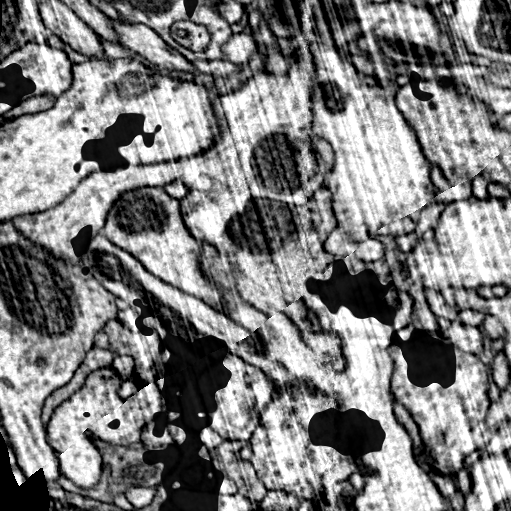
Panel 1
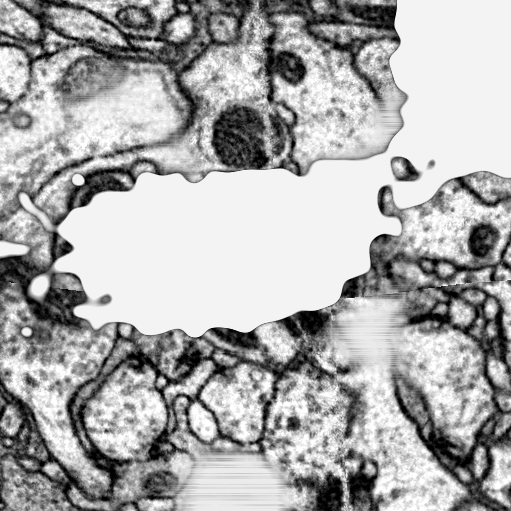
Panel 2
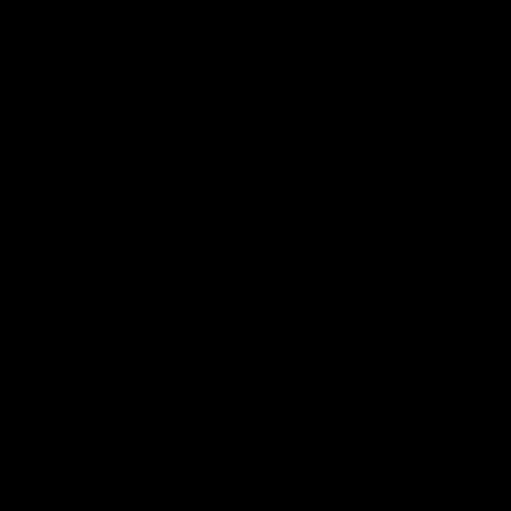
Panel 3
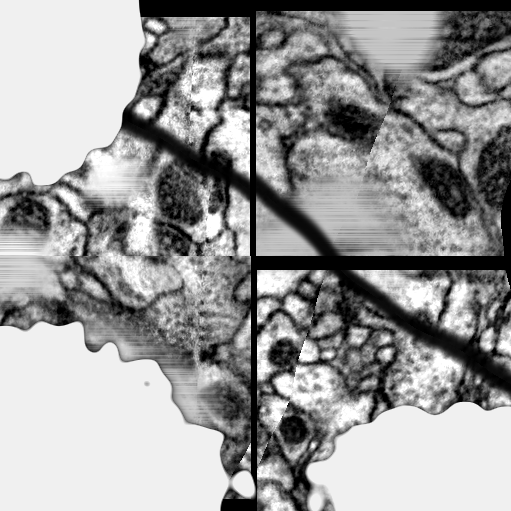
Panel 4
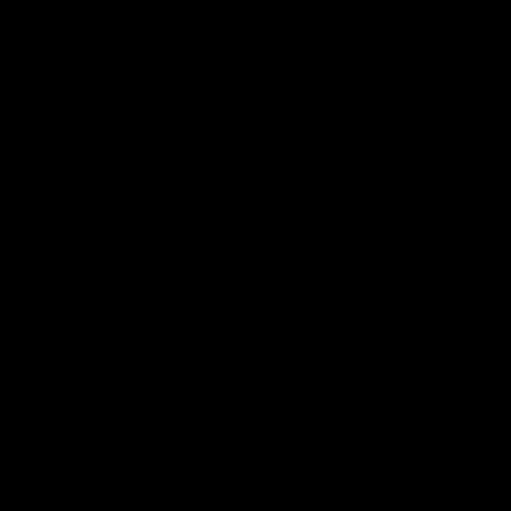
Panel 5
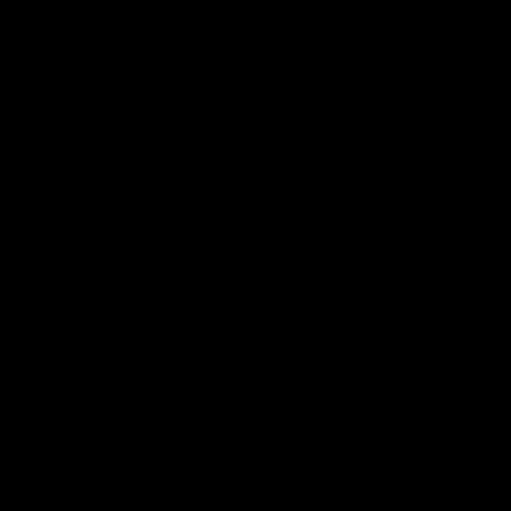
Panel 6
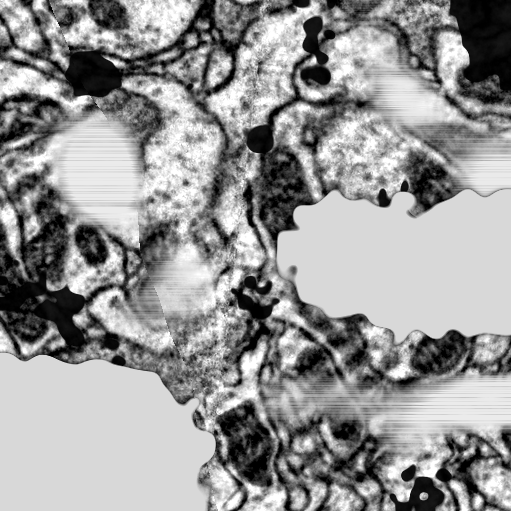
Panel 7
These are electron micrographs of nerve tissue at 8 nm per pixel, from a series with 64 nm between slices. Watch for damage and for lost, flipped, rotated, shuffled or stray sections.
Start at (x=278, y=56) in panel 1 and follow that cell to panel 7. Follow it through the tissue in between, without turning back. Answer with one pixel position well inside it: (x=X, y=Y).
(x=221, y=66)

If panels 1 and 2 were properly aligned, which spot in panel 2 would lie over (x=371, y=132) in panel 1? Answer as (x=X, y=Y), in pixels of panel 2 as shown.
(x=331, y=97)

